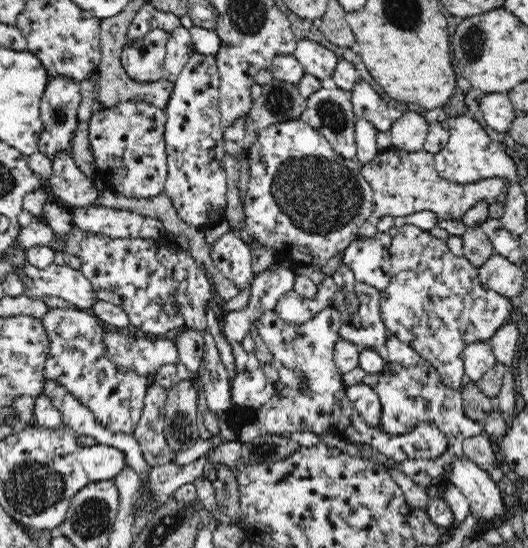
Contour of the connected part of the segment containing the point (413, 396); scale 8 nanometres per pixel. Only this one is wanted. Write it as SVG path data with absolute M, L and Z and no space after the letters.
M422 361L417 366L409 368L400 364L388 362L379 371L379 382L374 387L378 394L380 409L380 427L386 433L398 435L406 433L418 423L418 421L432 421L447 437L447 450L434 459L406 459L400 463L403 472L412 477L419 470L425 470L433 478L444 473L446 465L452 463L454 457L462 457L463 441L472 435L484 433L481 422L466 417L464 402L460 390L446 385L432 364Z

